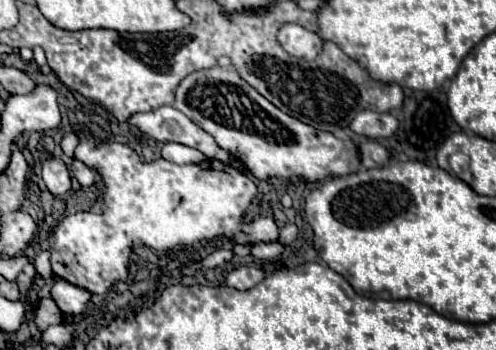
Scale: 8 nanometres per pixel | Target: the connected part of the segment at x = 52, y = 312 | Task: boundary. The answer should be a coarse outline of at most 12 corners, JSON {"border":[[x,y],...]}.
{"border":[[46,297],[40,299],[34,323],[42,333],[62,323],[62,311]]}

